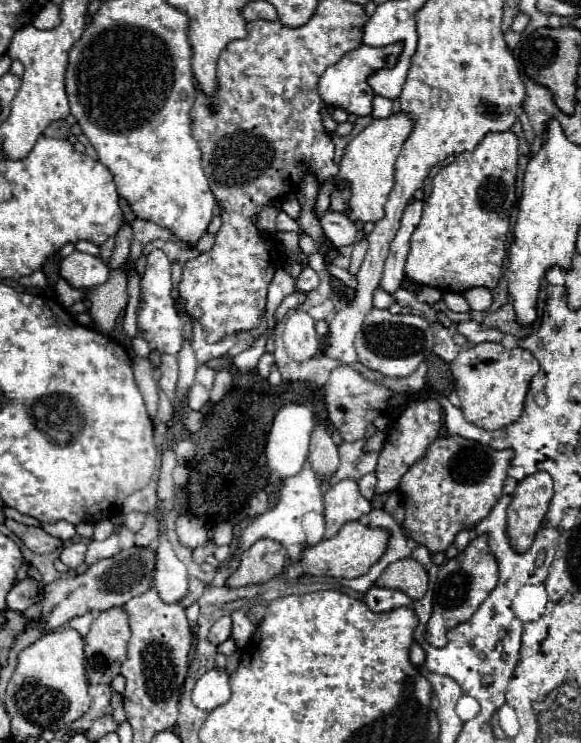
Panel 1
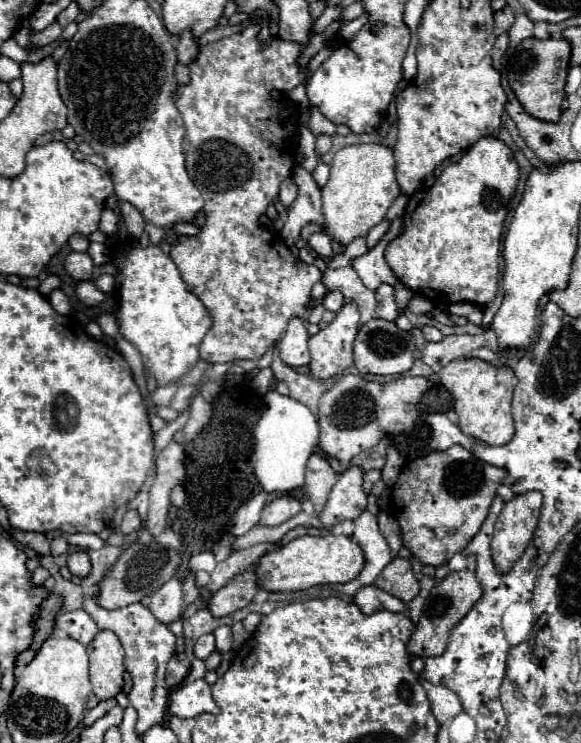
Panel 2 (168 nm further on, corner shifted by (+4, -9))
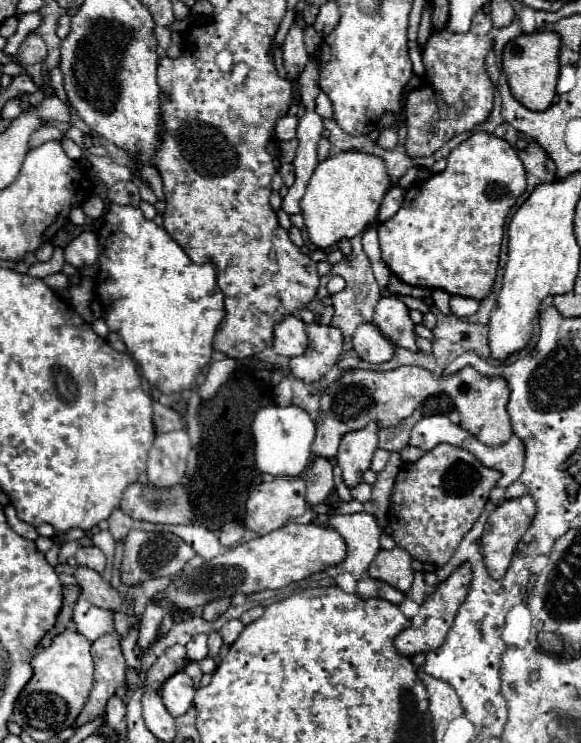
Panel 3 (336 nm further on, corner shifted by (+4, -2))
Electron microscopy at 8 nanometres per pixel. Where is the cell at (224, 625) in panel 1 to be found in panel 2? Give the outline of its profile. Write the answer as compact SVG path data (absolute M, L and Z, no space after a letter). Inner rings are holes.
M209 633L209 635L203 635L195 641L195 657L205 661L213 651L215 651L215 635Z

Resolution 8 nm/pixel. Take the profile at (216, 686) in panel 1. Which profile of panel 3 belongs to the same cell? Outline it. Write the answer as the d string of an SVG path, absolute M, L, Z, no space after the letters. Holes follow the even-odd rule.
M179 670L177 674L173 674L163 686L161 686L161 698L165 708L169 710L171 716L181 716L185 714L191 704L193 704L193 696L195 696L195 688L193 688L193 680Z

